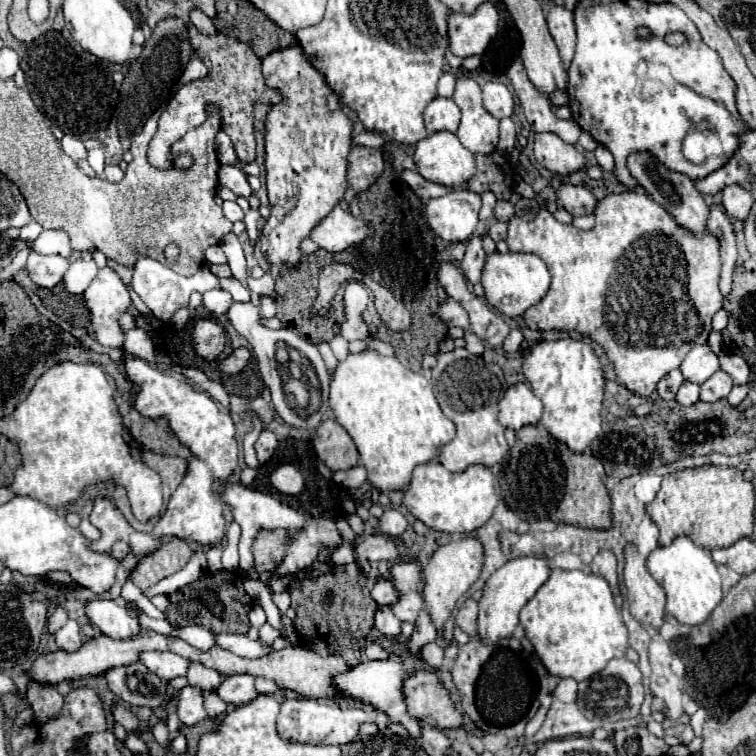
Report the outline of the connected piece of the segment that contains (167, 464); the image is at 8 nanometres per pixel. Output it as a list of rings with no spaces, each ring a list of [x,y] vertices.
[[[144,451],[142,459],[146,465],[150,465],[152,469],[160,473],[162,485],[164,485],[164,501],[168,501],[168,497],[174,493],[174,489],[180,485],[180,481],[188,473],[188,459],[156,455],[152,451]]]

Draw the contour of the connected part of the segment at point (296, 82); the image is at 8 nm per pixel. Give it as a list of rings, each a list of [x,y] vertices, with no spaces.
[[[298,45],[270,53],[262,59],[262,73],[268,87],[282,91],[282,103],[274,105],[266,117],[266,185],[272,213],[260,233],[260,249],[270,265],[294,267],[302,259],[300,243],[308,239],[316,223],[324,219],[344,197],[348,187],[346,167],[352,147],[352,121],[342,113],[340,97],[326,85],[326,79],[304,57]]]

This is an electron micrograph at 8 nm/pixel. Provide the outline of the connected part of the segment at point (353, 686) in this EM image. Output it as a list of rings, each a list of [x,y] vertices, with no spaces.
[[[390,655],[390,659],[386,659],[386,661],[360,663],[360,665],[352,667],[348,673],[334,677],[334,683],[340,687],[340,691],[346,699],[354,699],[354,701],[362,701],[366,705],[372,705],[374,709],[384,711],[390,719],[402,719],[400,723],[404,725],[408,735],[412,735],[412,739],[418,741],[420,739],[420,725],[406,711],[406,701],[404,701],[404,693],[402,693],[404,677],[406,677],[404,659],[400,659],[396,655]]]

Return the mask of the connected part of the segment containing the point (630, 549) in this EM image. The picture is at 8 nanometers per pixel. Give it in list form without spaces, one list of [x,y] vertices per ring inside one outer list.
[[[628,545],[624,551],[624,585],[628,591],[630,613],[640,623],[658,629],[664,621],[666,595],[646,569],[646,557],[638,553],[636,545]]]

